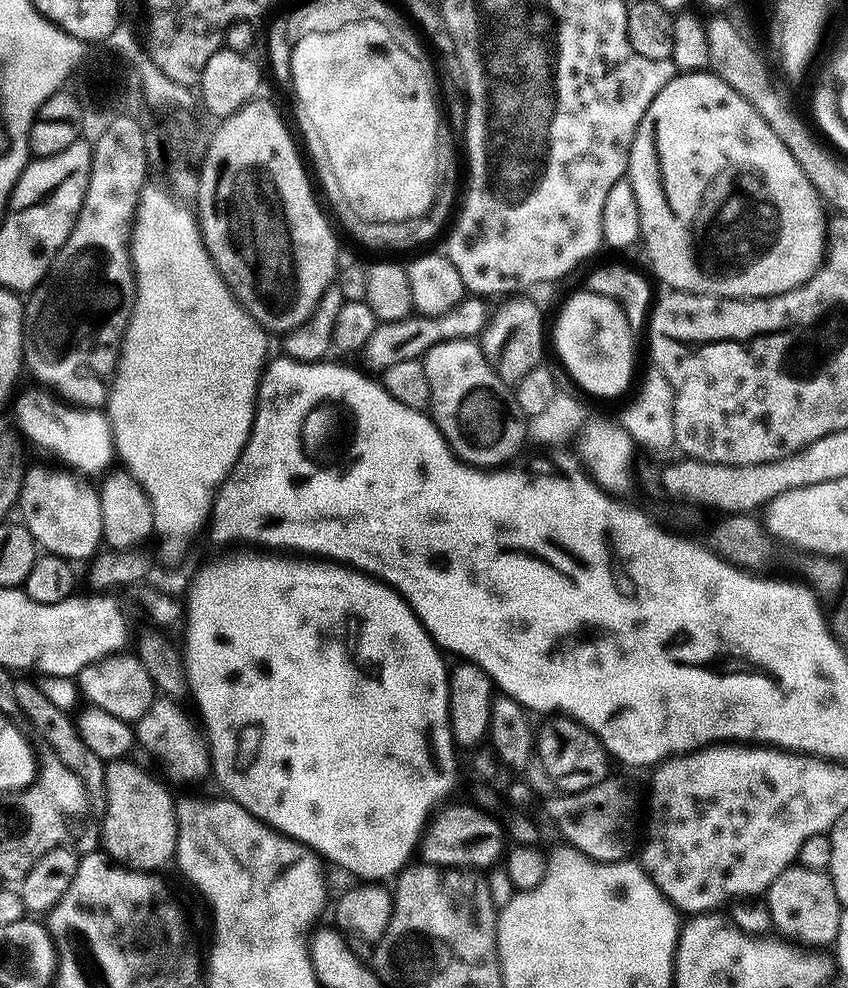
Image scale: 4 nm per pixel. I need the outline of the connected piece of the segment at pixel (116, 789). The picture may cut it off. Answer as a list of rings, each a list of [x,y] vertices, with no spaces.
[[[125,758],[123,760],[110,760],[107,761],[104,773],[106,774],[106,810],[102,817],[102,848],[112,857],[115,863],[125,867],[131,868],[137,872],[150,872],[155,873],[156,868],[163,866],[167,860],[171,861],[176,854],[176,800],[171,796],[154,777],[148,772],[143,772],[136,764],[131,764],[131,759]]]

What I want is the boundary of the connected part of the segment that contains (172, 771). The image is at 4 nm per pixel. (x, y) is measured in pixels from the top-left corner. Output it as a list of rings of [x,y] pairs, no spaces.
[[[157,698],[152,701],[150,710],[142,714],[142,718],[135,721],[134,740],[152,756],[157,756],[164,763],[168,776],[180,784],[188,784],[191,780],[200,780],[210,772],[210,749],[205,739],[192,730],[191,724],[184,717],[183,712],[170,698]]]

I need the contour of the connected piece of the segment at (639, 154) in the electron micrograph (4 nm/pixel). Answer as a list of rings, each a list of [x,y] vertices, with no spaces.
[[[711,70],[699,72],[680,72],[684,80],[677,76],[672,88],[662,86],[656,104],[650,102],[650,110],[642,114],[642,122],[634,134],[632,149],[628,155],[628,171],[626,179],[632,184],[634,198],[638,202],[640,215],[640,234],[642,245],[648,251],[648,260],[656,271],[656,276],[669,289],[677,292],[697,292],[700,296],[718,296],[721,298],[763,298],[777,296],[783,292],[802,286],[816,273],[826,251],[826,215],[825,205],[810,178],[804,173],[802,166],[796,161],[794,154],[787,149],[774,130],[767,125],[762,114],[755,109]]]

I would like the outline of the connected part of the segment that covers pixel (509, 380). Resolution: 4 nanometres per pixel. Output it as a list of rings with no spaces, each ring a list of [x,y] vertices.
[[[516,300],[489,319],[482,333],[484,356],[502,382],[515,386],[535,368],[541,367],[544,356],[544,316],[532,300]]]

